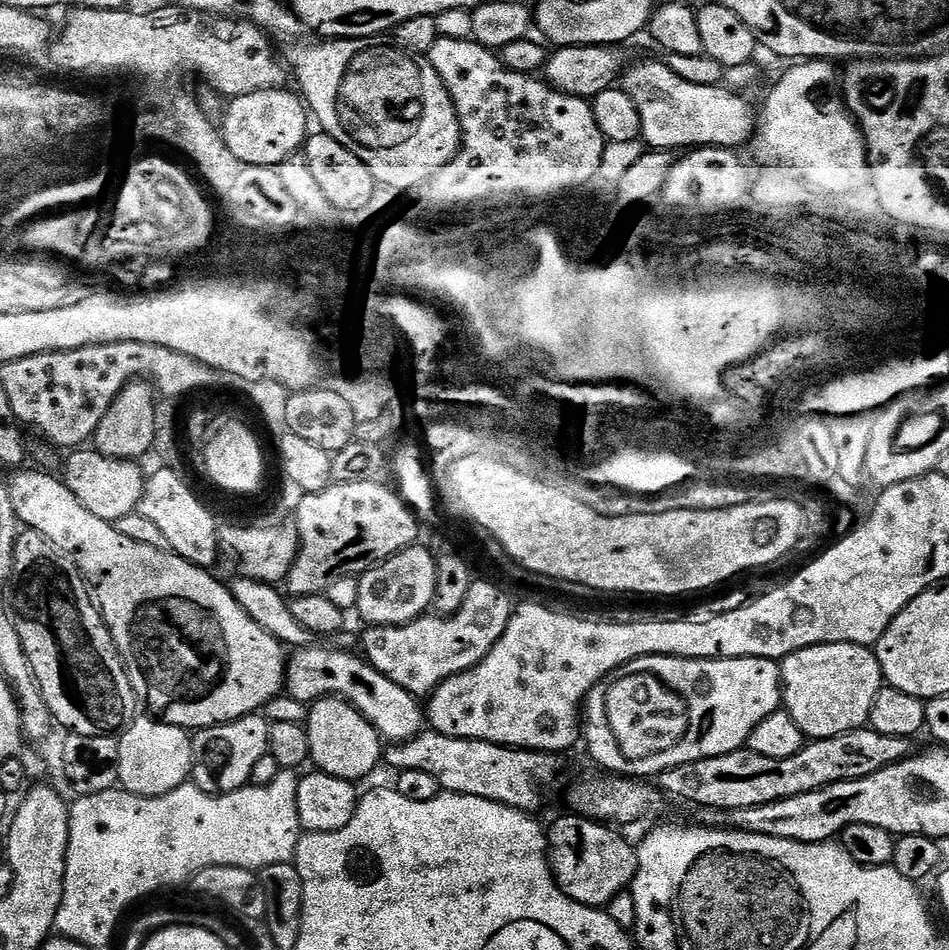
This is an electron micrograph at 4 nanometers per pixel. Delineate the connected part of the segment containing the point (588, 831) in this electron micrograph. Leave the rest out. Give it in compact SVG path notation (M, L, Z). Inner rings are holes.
M567 815L558 817L546 828L552 876L556 885L574 902L585 904L587 908L603 909L631 885L636 875L636 848L628 845L616 833L619 831L609 825L587 820L585 816Z

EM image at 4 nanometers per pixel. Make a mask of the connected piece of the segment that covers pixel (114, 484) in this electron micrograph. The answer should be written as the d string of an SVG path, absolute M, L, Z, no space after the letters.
M76 450L64 464L62 479L64 485L90 510L90 514L98 514L98 518L115 521L126 518L131 512L137 511L140 499L144 497L144 481L146 472L134 460L115 460L95 450Z

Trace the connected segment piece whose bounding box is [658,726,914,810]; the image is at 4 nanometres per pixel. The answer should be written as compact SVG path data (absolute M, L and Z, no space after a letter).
M870 727L855 728L834 738L812 740L805 743L794 758L762 758L747 750L722 754L718 758L706 758L682 766L674 766L661 772L658 787L669 797L701 804L704 810L749 808L794 798L798 794L817 792L838 782L850 782L866 778L886 766L913 755L912 740L890 738L890 734L878 734Z

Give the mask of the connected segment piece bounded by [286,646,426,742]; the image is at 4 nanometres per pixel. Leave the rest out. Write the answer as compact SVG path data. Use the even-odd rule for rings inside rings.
M300 646L295 649L296 652L291 653L290 659L286 664L286 692L292 695L298 703L303 706L311 706L318 700L325 698L339 698L345 700L350 706L354 706L354 710L358 710L362 714L362 718L366 718L366 722L370 722L370 726L374 726L374 730L378 730L381 738L388 742L399 742L401 740L413 740L415 736L419 736L426 728L426 712L422 707L421 701L415 696L411 696L406 690L402 690L402 686L398 686L398 682L390 682L390 678L386 678L386 674L378 674L378 670L374 670L374 666L364 659L363 655L357 654L355 651L333 646L333 648L316 648L317 646Z

